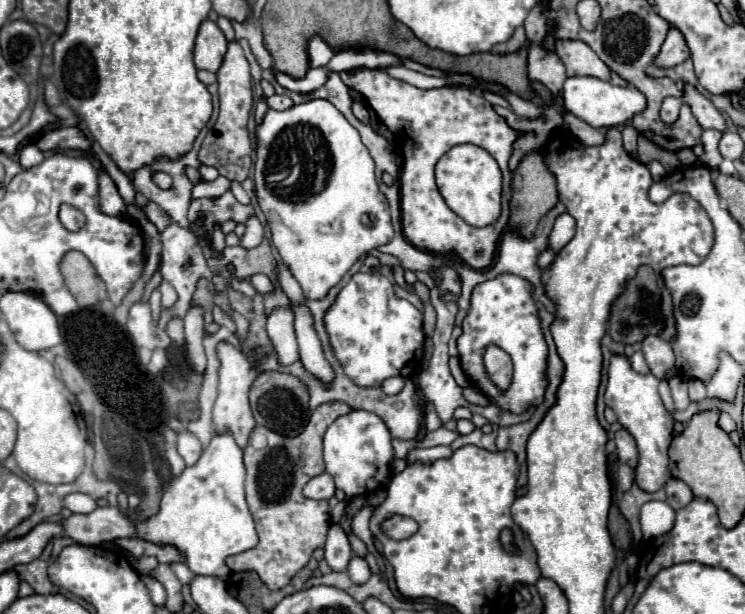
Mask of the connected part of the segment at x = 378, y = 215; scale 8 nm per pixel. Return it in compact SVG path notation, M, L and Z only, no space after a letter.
M320 98L296 104L284 112L270 108L262 124L256 126L256 142L256 198L272 230L272 244L296 276L304 296L324 298L362 254L392 240L390 210L376 182L374 160L362 144L358 130L328 100Z

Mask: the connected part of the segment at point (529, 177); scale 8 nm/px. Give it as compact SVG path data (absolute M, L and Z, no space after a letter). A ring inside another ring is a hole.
M532 152L516 168L516 176L514 176L514 182L512 182L512 200L510 200L512 214L510 214L510 224L508 226L512 228L512 224L516 224L516 228L520 228L520 236L532 236L532 232L536 232L540 220L556 206L556 202L558 202L556 180L546 170L542 152ZM518 172L522 176L522 184L518 184Z

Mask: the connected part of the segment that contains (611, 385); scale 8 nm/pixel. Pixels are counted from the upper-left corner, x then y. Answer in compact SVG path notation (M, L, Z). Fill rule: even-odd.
M614 356L610 364L610 374L608 374L608 388L606 388L606 404L616 412L618 422L628 428L628 432L634 436L638 444L638 466L634 470L636 478L634 482L638 484L640 490L644 492L656 492L664 488L664 484L672 478L670 474L670 462L668 462L668 446L674 436L674 418L672 414L664 408L660 396L658 396L658 380L648 374L642 376L630 368L628 358L624 356Z

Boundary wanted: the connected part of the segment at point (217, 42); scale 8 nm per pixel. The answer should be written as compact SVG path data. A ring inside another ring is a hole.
M206 18L200 24L196 46L194 46L194 64L200 70L218 72L224 56L228 50L228 42L224 38L224 32L218 28L216 22Z

